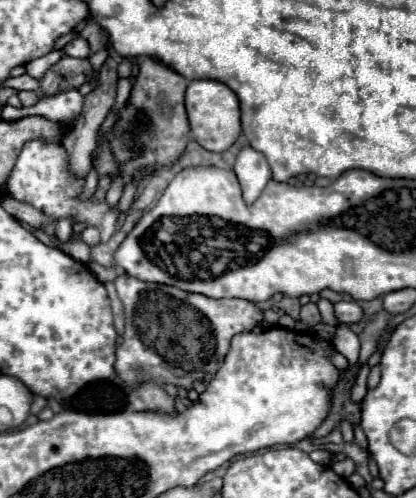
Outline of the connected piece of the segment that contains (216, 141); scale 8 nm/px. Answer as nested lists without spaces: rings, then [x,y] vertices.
[[[192,80],[186,90],[186,110],[194,138],[206,150],[212,152],[228,150],[242,132],[238,98],[226,84],[218,80]]]

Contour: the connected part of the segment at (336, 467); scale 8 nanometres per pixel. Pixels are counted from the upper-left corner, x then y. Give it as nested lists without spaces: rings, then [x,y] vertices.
[[[346,458],[346,460],[342,460],[342,462],[334,462],[334,464],[332,464],[332,470],[334,470],[338,476],[348,478],[350,474],[354,474],[354,462],[352,462],[350,458]]]

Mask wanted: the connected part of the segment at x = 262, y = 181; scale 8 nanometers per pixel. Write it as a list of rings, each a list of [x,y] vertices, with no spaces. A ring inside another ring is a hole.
[[[244,146],[238,152],[234,172],[236,172],[238,180],[240,180],[242,194],[244,194],[244,200],[248,204],[252,204],[260,196],[260,192],[264,190],[264,186],[272,178],[270,166],[268,166],[266,158],[262,156],[262,152],[258,152],[258,150],[250,148],[250,146]]]

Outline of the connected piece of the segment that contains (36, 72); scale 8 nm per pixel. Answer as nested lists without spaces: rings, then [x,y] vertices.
[[[54,50],[54,52],[50,52],[50,54],[42,56],[42,58],[32,60],[32,62],[26,64],[26,74],[32,76],[32,78],[42,78],[44,72],[46,72],[52,64],[56,64],[62,56],[64,56],[64,50]]]

